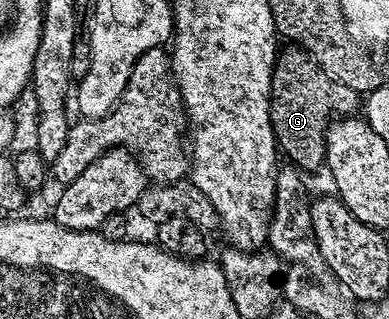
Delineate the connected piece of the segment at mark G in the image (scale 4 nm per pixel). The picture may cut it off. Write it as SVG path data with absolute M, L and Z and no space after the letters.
M289 45L278 54L273 64L273 80L269 94L269 116L273 135L282 156L302 172L313 171L325 162L325 128L327 121L358 114L363 99L358 91L333 79L296 45Z

